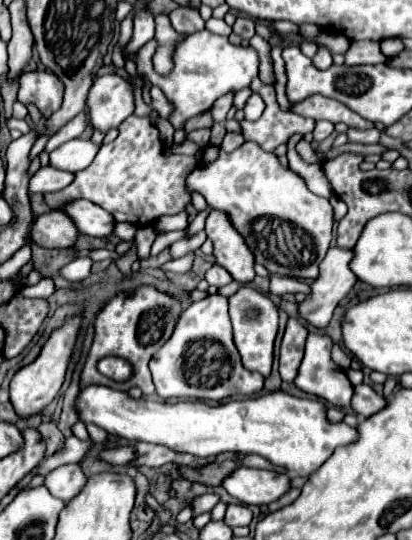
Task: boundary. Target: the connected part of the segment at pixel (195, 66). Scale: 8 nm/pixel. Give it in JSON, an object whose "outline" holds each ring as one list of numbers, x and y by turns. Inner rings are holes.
{"outline":[[207,29,189,35,177,47,175,69,167,77,161,77,153,71,151,57,155,53,155,47,157,47,155,41,143,45,135,55,135,65,137,65,137,73,141,77,147,75,149,83,157,85,167,95,167,99,173,101,175,113,169,117,173,127,183,127,185,119,209,111,219,97,223,97,227,93,237,93,245,87,249,87,251,81,259,75,259,55,253,47,233,45,227,37,215,35]]}

